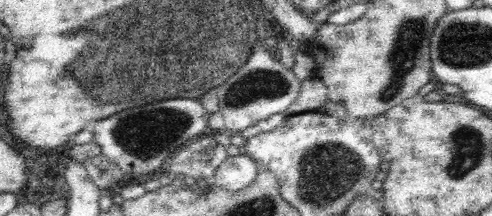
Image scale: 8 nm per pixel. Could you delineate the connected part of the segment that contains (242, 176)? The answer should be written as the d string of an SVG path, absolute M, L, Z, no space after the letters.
M242 152L239 156L228 156L227 160L217 168L211 181L228 192L237 193L251 186L255 182L257 173L259 172L255 162Z

